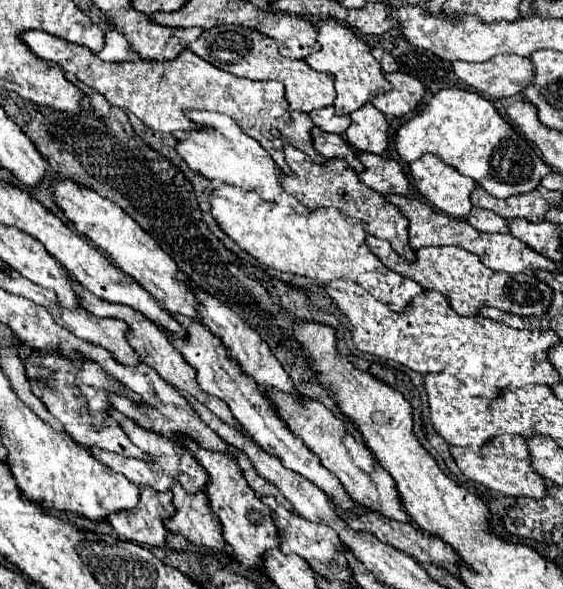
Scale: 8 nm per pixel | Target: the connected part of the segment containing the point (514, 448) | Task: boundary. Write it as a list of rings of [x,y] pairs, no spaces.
[[[520,435],[492,437],[478,451],[450,447],[450,453],[452,453],[458,469],[462,471],[462,475],[466,475],[468,479],[482,483],[502,495],[510,495],[510,497],[524,495],[524,497],[538,499],[538,497],[544,497],[544,493],[546,493],[544,479],[536,477],[536,473],[530,469],[530,453],[526,449],[526,439]]]

